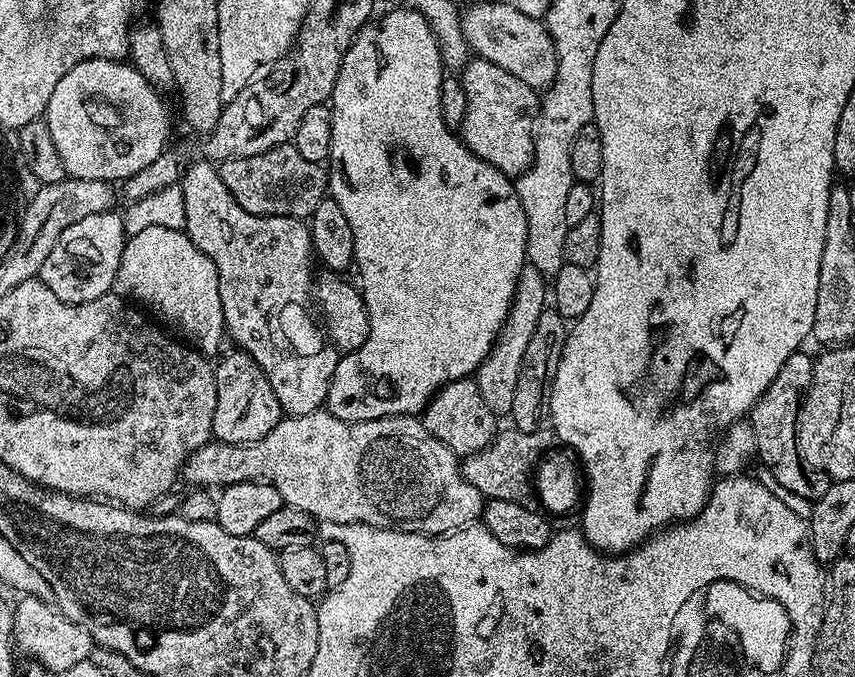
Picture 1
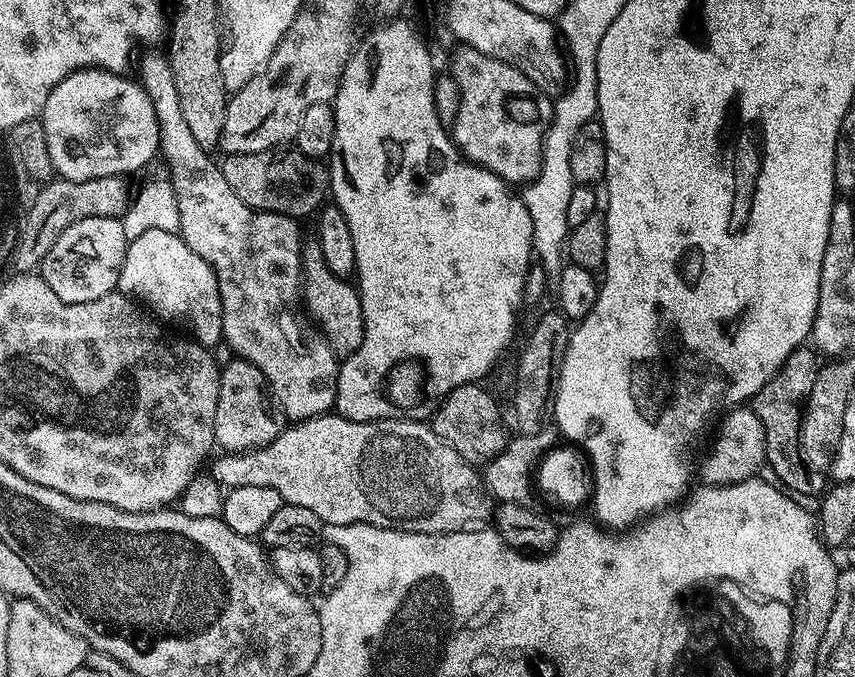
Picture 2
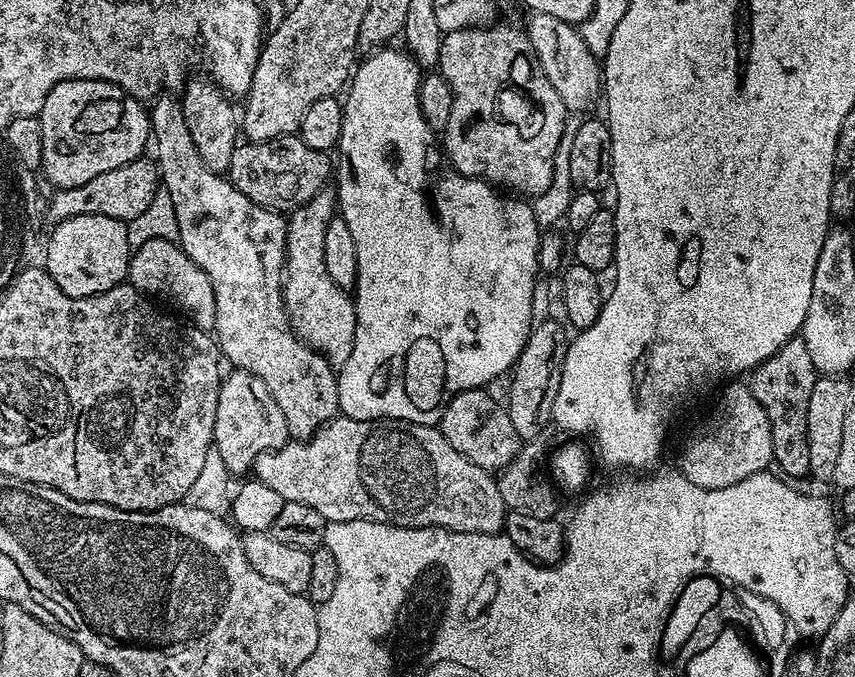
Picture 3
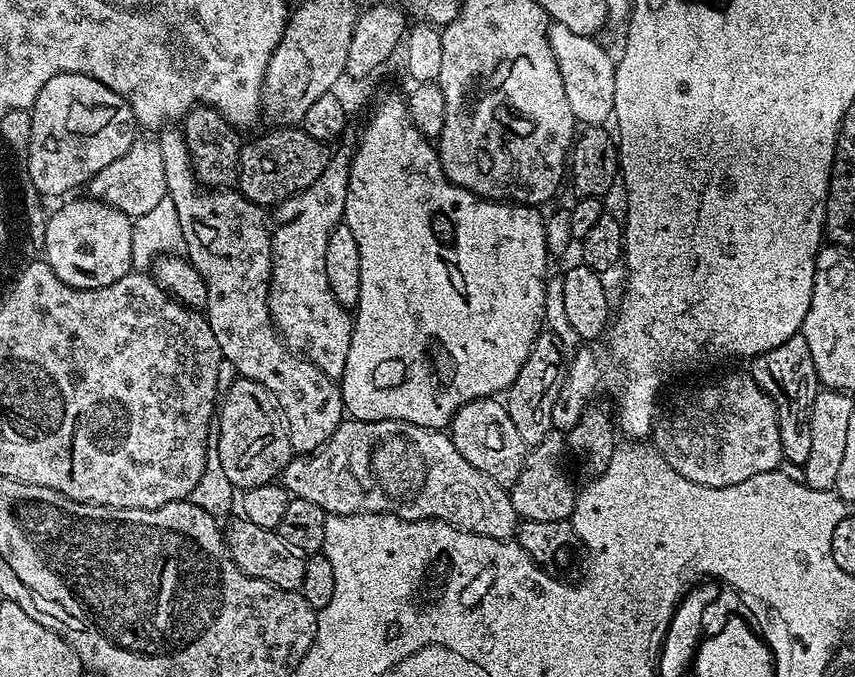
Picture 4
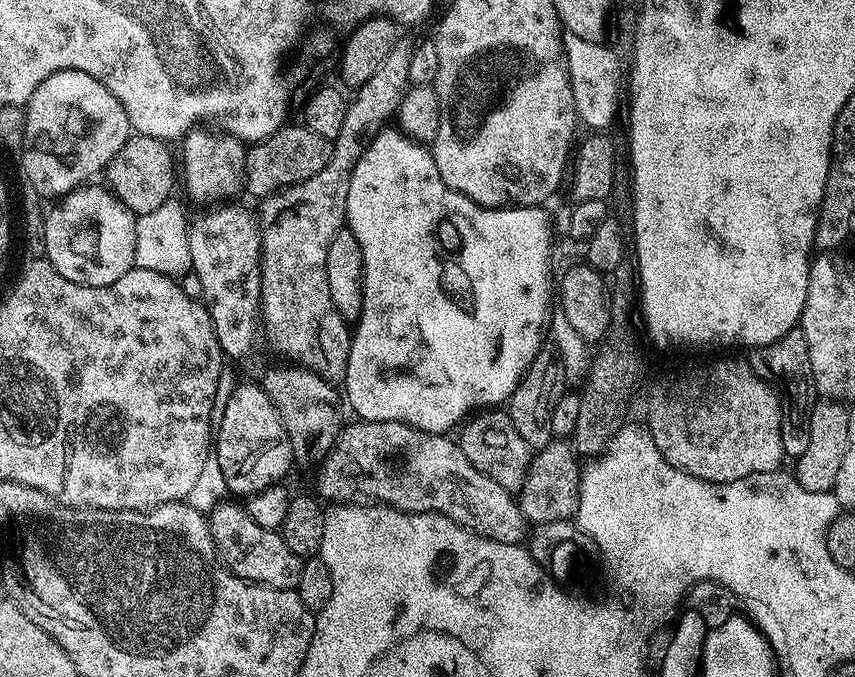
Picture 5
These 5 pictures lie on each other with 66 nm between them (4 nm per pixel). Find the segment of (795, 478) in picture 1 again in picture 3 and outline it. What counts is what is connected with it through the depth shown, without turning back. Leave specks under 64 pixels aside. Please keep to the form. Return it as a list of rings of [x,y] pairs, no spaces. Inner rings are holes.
[[[800,334],[793,336],[786,342],[786,346],[782,346],[773,356],[766,358],[766,362],[753,368],[750,373],[750,387],[754,398],[762,402],[762,408],[770,418],[770,432],[774,438],[772,459],[775,467],[788,478],[807,477],[810,473],[806,418],[810,410],[810,394],[814,394],[816,379],[818,373],[814,366],[814,358],[810,358],[810,349],[806,347],[803,335]]]

